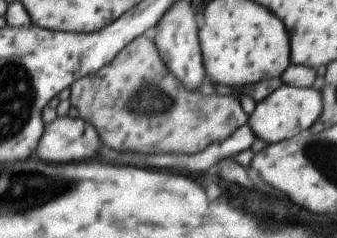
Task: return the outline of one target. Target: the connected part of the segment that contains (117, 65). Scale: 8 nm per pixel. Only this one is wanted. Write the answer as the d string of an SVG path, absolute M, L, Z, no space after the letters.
M139 36L126 45L113 61L114 63L103 66L96 74L86 75L69 87L70 106L78 110L82 120L92 121L98 109L108 109L112 113L126 111L130 113L130 117L140 117L140 129L152 129L152 125L160 125L156 127L158 131L154 133L156 137L168 138L174 135L174 143L178 139L174 153L186 154L196 154L213 142L225 141L236 129L248 123L248 115L242 111L236 97L218 94L204 96L200 92L185 91L162 64L153 41L149 41L144 36Z

